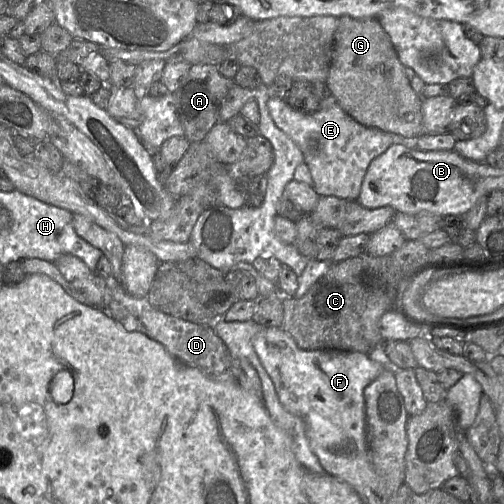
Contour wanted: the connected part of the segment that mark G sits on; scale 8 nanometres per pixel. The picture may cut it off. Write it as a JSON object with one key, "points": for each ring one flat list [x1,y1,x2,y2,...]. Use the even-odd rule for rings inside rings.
{"points":[[338,17,331,66,325,83,342,110,362,126,403,137,423,135,422,97,412,89,406,67,399,60,388,34,376,18]]}

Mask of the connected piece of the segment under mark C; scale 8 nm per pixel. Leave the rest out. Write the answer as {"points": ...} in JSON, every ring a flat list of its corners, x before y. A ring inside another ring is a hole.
{"points":[[411,240,386,256,371,256,365,252,354,258,331,263,327,272,303,297,283,297,282,330,303,350,339,350,369,354,377,345,384,342,381,335,381,318,395,307,399,284,407,279,407,286,415,278,428,261,429,251,419,240]]}

